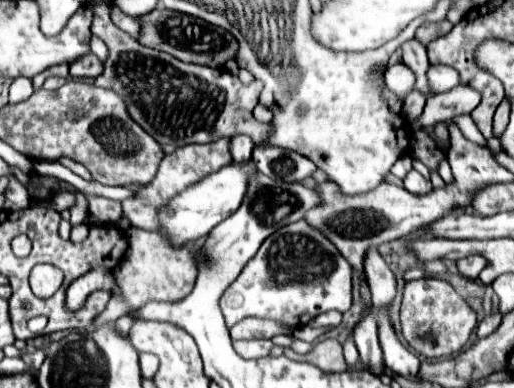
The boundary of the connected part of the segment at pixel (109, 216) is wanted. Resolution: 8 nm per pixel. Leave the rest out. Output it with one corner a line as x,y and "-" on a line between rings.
87,198
89,200
89,212
103,224
113,224
121,218
121,202
107,200
107,198

